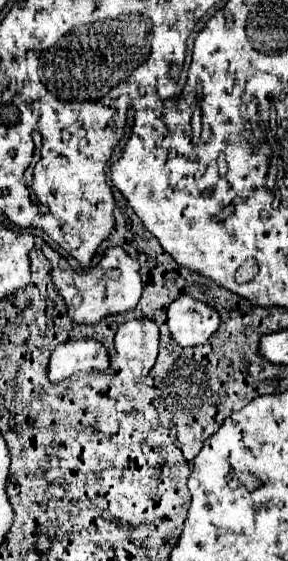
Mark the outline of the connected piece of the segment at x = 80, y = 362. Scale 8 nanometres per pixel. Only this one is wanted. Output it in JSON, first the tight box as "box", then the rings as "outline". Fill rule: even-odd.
{"box":[48,338,110,382],"outline":[[[94,338],[68,340],[52,352],[48,378],[50,382],[58,382],[70,378],[80,370],[106,370],[108,366],[110,366],[108,352],[98,340]]]}

